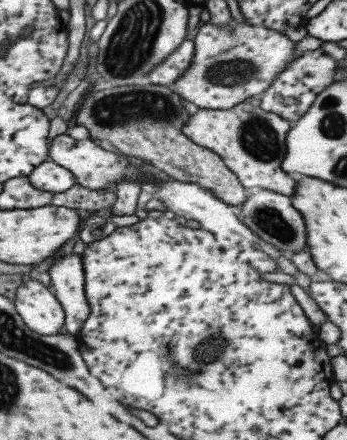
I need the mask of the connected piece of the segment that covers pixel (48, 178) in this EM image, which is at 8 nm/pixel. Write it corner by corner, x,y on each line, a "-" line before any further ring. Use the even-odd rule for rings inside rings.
51,161
35,166
26,177
33,187
53,194
71,188
76,182
69,170

